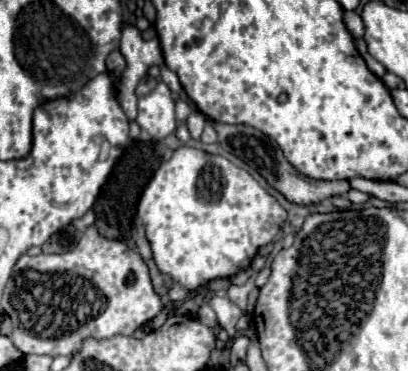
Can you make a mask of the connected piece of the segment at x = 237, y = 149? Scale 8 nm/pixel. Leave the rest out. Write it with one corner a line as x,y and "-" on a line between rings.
215,123
215,129
217,129
217,135
219,135
219,145
237,155
239,159
243,159
247,165
253,165
257,167
259,175
265,177
265,181
277,189
287,201
291,203
297,203
301,207
307,207
307,205
319,205
321,201
325,199
331,199
335,195
345,195
351,185
347,181
317,181
317,179
311,179
307,175
301,175
283,155
283,151
279,149
279,145
269,139
265,133
261,133
259,129
253,129
249,125
225,125
225,123

